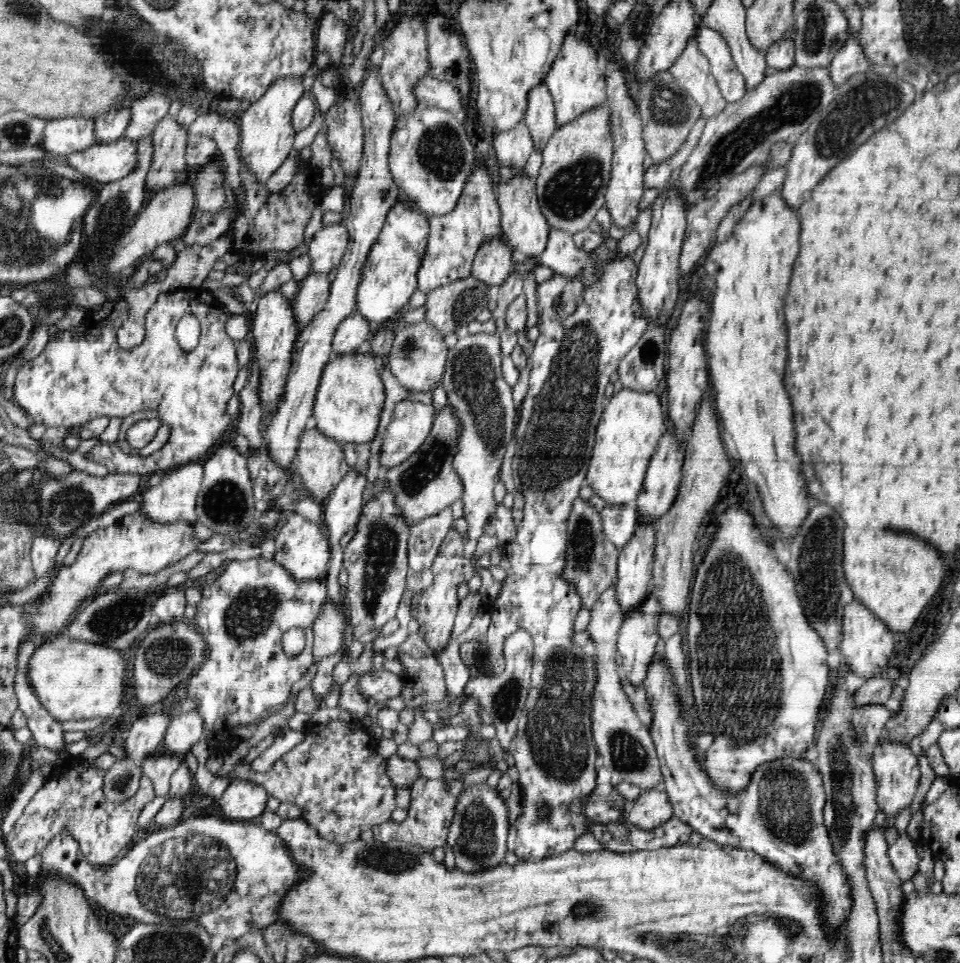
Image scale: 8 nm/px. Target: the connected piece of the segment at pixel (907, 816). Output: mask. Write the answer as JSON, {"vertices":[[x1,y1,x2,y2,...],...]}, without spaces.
{"vertices":[[910,807,898,816,895,828,899,832,899,838,895,844,892,844,888,848,888,854,890,861,893,862,894,871,896,871,902,882,911,880,919,873,918,863,920,859,917,854,918,845,914,841,914,838,908,837,907,832,907,826,912,816]]}

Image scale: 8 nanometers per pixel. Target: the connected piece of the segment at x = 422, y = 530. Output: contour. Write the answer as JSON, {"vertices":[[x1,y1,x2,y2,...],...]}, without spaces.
{"vertices":[[459,498,434,516,427,516,410,527,408,534,408,568,414,572,431,568,452,522,464,516,462,500]]}

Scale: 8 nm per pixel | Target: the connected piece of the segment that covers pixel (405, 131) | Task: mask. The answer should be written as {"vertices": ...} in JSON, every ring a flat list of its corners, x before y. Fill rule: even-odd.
{"vertices":[[418,106,408,118,396,120,390,140,389,171,401,192,416,202,420,212,430,218,446,216,460,200,466,182,474,172,476,154,474,148,477,136,464,127,460,116,436,108]]}

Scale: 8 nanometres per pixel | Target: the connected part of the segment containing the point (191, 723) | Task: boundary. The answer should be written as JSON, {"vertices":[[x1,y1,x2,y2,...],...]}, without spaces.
{"vertices":[[181,711,172,717,166,734,164,734,164,748,168,755,184,756,190,748,203,736,203,720,198,711]]}

